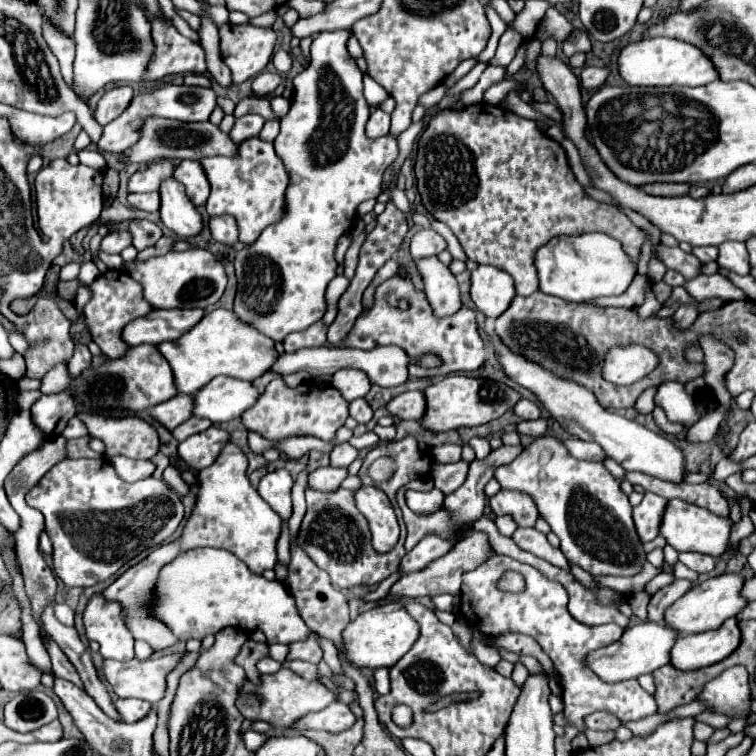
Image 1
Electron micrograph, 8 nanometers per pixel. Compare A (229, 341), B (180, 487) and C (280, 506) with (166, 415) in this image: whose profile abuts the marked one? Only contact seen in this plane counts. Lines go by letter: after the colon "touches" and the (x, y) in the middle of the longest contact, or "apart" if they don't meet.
A: touches (184, 393)
B: apart
C: apart

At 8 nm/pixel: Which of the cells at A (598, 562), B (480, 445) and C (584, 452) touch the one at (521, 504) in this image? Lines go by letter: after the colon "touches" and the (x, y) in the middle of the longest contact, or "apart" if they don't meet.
A: touches (528, 495)
B: apart
C: apart

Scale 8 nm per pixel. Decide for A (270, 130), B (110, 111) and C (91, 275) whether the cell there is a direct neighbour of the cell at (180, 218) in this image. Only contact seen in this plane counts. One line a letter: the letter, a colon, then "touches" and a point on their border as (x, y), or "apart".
A: apart
B: apart
C: apart

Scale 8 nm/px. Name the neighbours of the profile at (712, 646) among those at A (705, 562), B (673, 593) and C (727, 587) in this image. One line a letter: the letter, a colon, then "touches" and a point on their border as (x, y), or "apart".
A: apart
B: apart
C: touches (709, 629)

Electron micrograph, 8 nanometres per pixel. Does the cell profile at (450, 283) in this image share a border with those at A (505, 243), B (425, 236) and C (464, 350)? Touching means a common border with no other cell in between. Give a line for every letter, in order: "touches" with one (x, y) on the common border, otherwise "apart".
A: apart
B: touches (425, 257)
C: touches (435, 312)

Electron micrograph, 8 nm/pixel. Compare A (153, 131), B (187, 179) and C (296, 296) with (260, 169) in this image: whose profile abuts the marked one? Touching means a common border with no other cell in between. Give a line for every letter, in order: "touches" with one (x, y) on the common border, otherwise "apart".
A: touches (223, 155)
B: touches (206, 179)
C: touches (283, 195)

